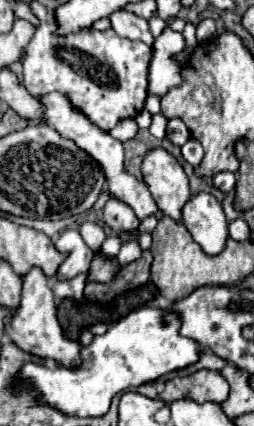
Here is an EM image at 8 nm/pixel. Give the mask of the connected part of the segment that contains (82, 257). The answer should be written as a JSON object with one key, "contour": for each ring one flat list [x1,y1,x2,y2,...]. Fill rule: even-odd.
{"contour":[[64,231,58,237,56,247,60,253,66,253,66,257,58,269,60,279,72,279,90,269,94,251,84,243,84,239,78,231]]}

